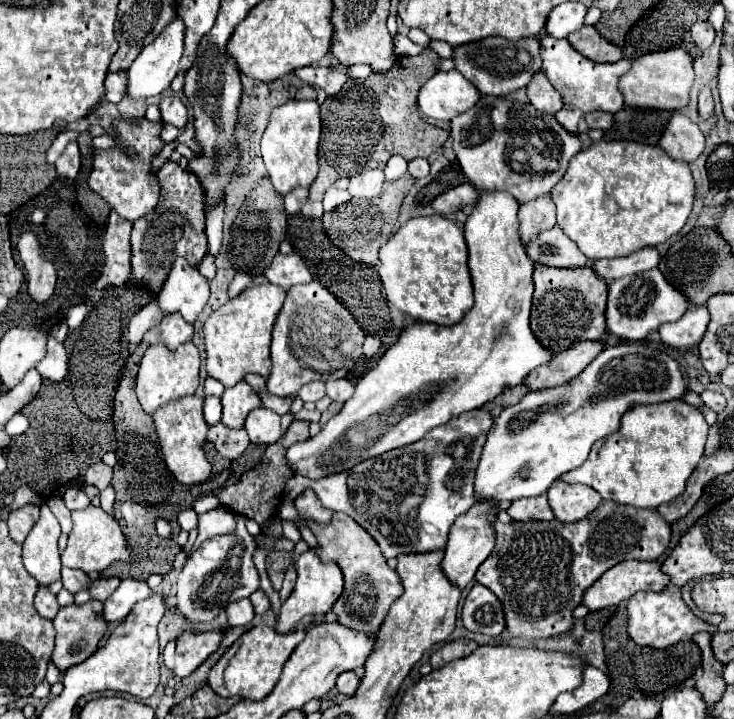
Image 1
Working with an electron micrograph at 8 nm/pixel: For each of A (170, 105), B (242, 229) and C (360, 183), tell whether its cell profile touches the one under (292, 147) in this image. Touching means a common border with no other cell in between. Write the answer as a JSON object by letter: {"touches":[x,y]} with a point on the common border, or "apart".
{"A":"apart","B":{"touches":[273,186]},"C":"apart"}

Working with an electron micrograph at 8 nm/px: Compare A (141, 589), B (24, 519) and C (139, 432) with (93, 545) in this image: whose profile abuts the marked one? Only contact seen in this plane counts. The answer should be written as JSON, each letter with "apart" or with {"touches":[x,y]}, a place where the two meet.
{"A":"apart","B":"apart","C":{"touches":[126,545]}}

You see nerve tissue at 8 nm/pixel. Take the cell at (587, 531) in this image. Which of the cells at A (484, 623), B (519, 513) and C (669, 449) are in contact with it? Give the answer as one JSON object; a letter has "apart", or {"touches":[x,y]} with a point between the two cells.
{"A":{"touches":[497,599]},"B":{"touches":[533,519]},"C":{"touches":[629,504]}}

